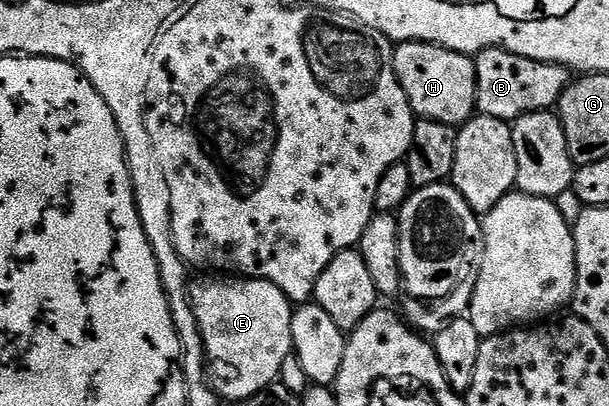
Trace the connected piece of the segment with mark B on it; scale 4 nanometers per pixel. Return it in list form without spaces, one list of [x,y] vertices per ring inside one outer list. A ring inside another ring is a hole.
[[[483,49],[475,57],[476,112],[512,123],[528,113],[552,110],[570,80],[570,70],[563,65],[527,59],[506,49]]]

